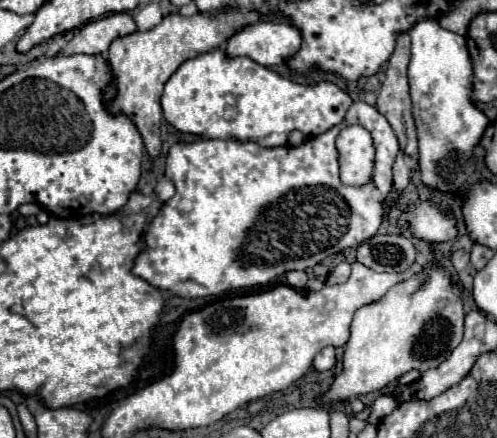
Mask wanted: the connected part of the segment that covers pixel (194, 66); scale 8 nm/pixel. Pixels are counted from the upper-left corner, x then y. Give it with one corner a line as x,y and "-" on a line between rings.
218,48
186,60
166,82
160,103
165,120
180,132
220,140
260,140
262,146
276,148
288,144
292,130
318,136
340,124
352,98
332,82
300,84
246,56
230,58

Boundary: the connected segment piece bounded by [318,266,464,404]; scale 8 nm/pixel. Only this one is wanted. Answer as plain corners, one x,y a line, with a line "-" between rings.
442,266
424,268
420,274
414,274
412,278
404,280
402,284
386,292
382,300
370,302
354,314
352,334
344,346
344,368
340,376
334,378
334,384
328,390
328,394
321,395
318,402
319,404
333,404
344,401
344,398
350,398
350,396
380,392
388,384
396,382
402,374
414,368
422,372
428,368
436,368
462,342
462,332
464,332
462,294
460,294
460,288
452,282
452,274

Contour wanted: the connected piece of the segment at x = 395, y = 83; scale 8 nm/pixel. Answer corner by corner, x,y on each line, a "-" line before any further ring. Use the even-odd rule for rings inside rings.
400,32
396,36
396,48
388,60
386,78
382,82
382,90
376,100
376,110
390,122
390,126
400,142
400,152
394,162
394,190
398,190
398,192
402,192
408,186
410,172
418,164
418,136
416,136
412,102
410,102
410,88
408,88
408,62
410,62
410,36
408,36
408,32

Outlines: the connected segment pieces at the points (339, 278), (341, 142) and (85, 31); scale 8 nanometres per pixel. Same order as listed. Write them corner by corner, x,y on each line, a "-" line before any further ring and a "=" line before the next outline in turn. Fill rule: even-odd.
340,262
326,278
326,284
342,284
346,282
350,276
350,264
348,262
=
360,124
340,130
336,140
340,180
350,186
364,186
372,180
375,149
370,132
=
128,12
110,14
88,22
80,32
68,42
60,54
104,54
114,38
128,36
136,30
136,22

